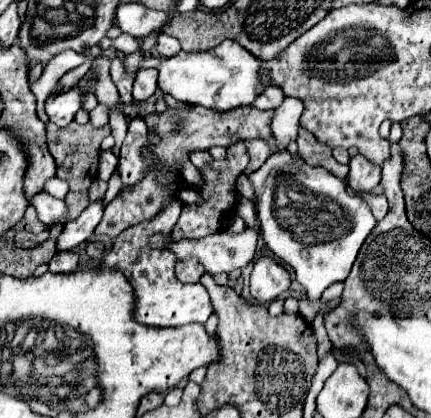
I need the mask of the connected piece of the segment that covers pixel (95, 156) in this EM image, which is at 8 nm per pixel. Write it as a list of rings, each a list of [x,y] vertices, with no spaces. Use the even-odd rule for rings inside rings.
[[[73,120],[73,122],[71,122],[69,126],[65,126],[65,128],[57,128],[53,122],[47,122],[47,124],[45,124],[45,130],[47,130],[47,144],[51,146],[49,152],[51,152],[51,156],[55,158],[57,168],[59,168],[59,174],[57,174],[57,176],[69,182],[69,194],[65,196],[65,202],[67,202],[67,206],[69,206],[69,216],[67,216],[67,220],[73,220],[73,218],[77,218],[77,216],[89,206],[87,190],[89,190],[93,178],[97,176],[101,140],[111,134],[111,126],[105,124],[105,126],[97,128],[97,126],[93,126],[91,122],[87,122],[87,124],[77,124],[77,122]]]

